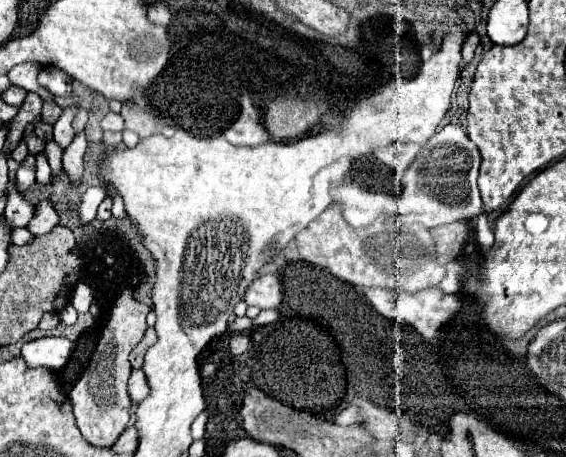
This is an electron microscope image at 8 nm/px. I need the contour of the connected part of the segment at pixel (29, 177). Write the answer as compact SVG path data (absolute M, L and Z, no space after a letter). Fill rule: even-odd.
M20 167L20 169L16 171L16 177L18 177L16 191L18 191L20 195L24 195L24 191L28 189L28 185L34 183L34 169L30 169L30 167Z

